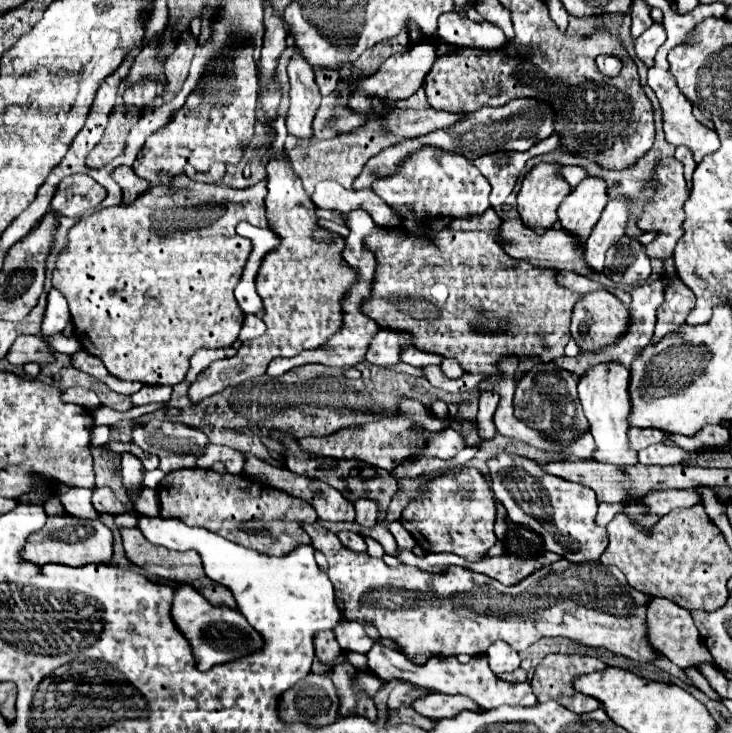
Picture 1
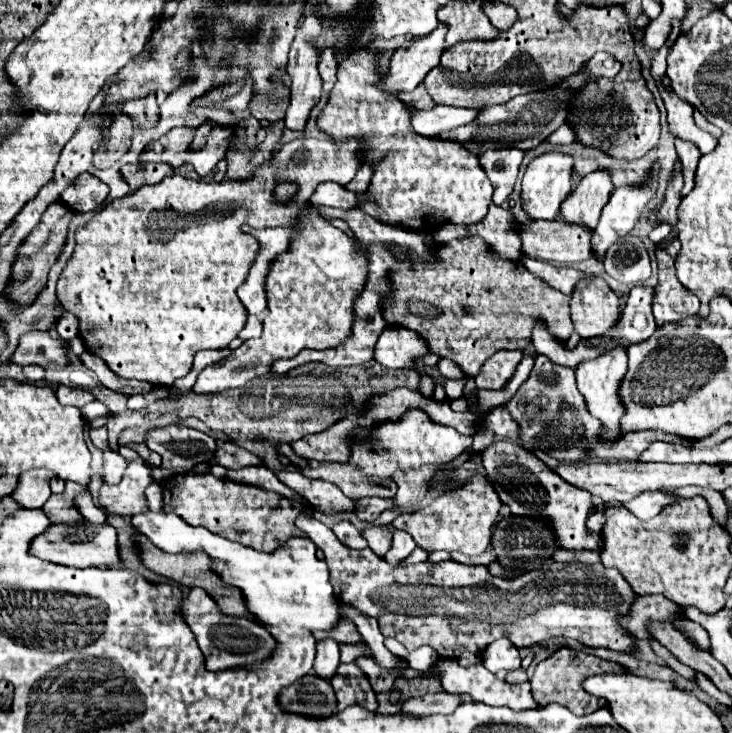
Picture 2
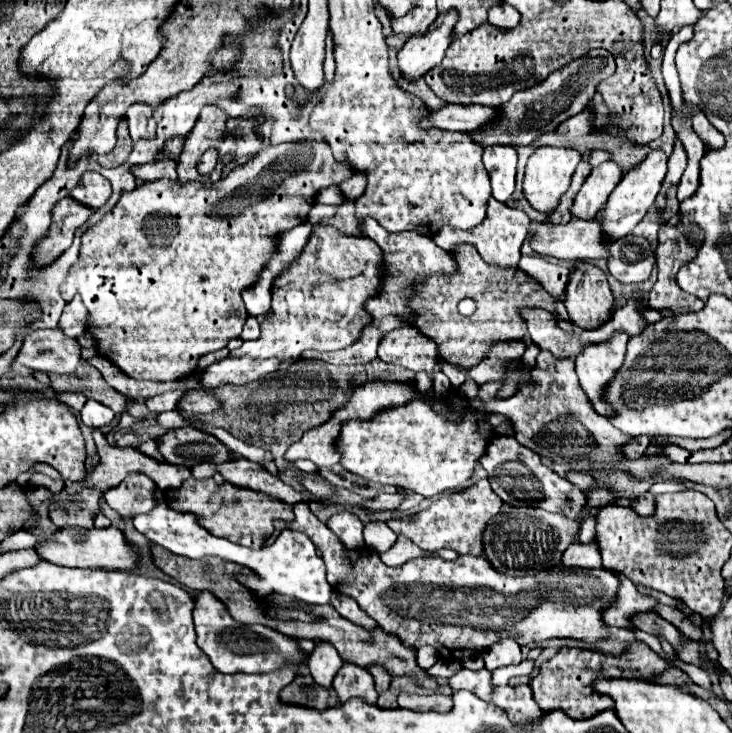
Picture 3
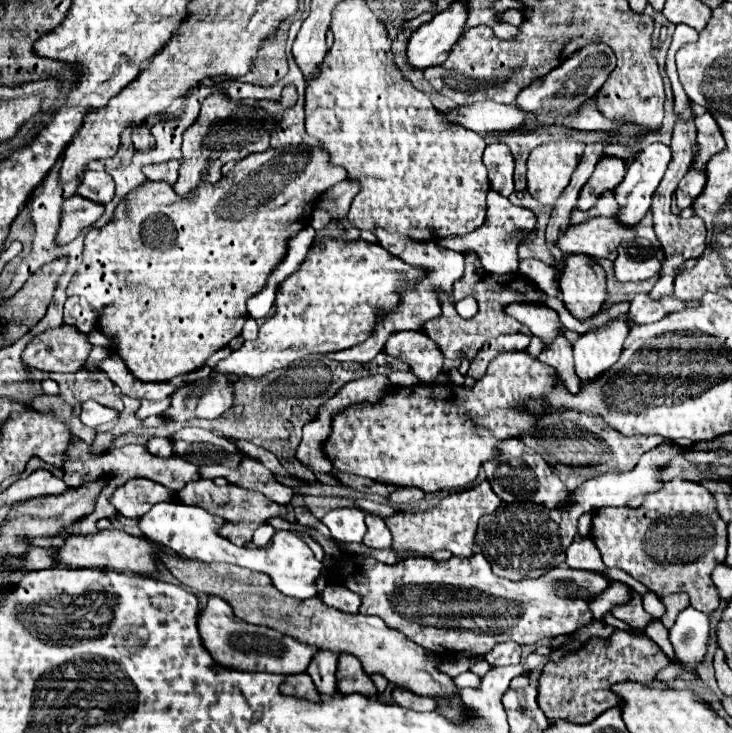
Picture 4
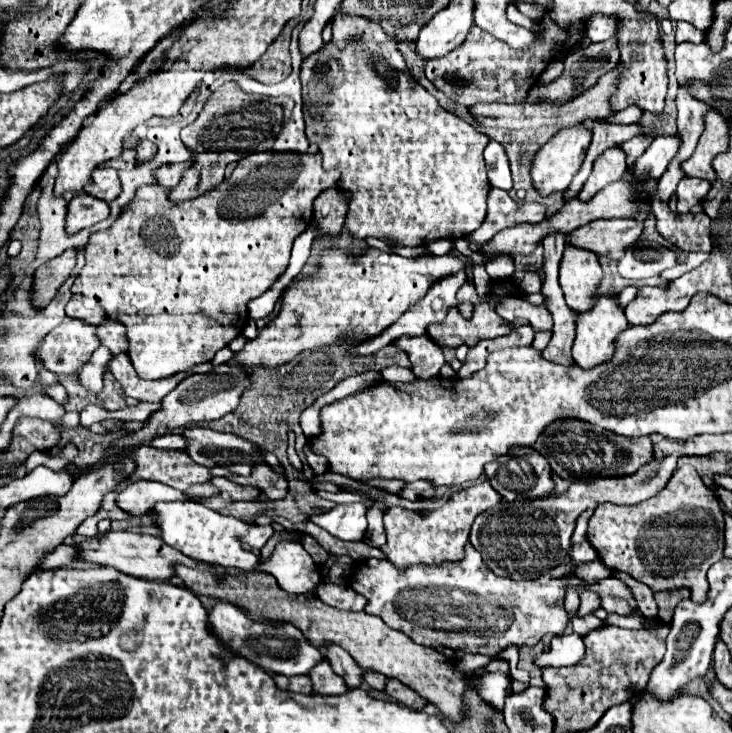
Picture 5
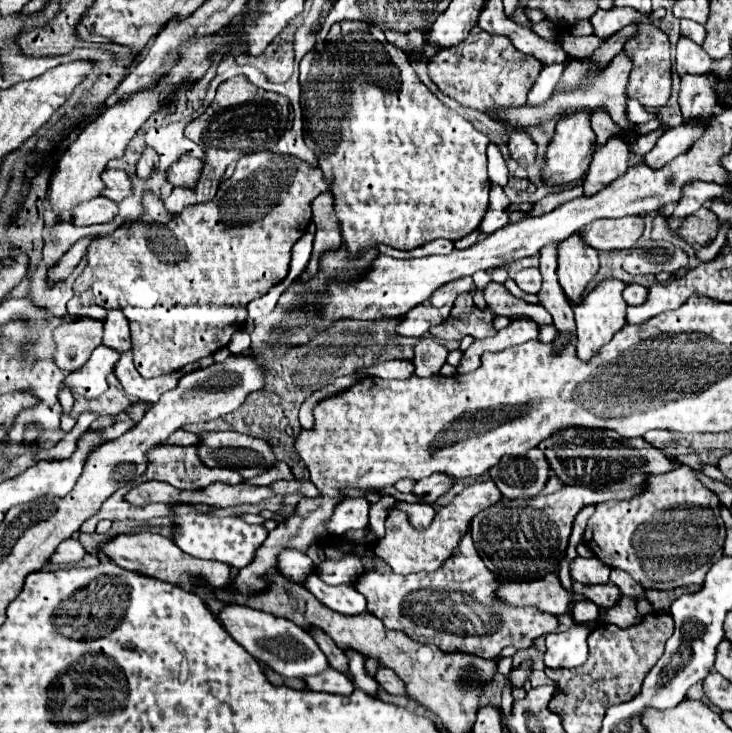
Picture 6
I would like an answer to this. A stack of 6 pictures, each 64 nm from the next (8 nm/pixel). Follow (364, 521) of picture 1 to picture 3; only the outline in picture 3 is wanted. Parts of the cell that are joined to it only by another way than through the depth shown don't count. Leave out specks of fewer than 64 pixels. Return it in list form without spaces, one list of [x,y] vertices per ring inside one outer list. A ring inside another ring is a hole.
[[[398,490],[394,494],[384,492],[384,494],[378,494],[372,500],[362,502],[362,506],[368,508],[368,510],[394,510],[394,508],[398,508],[398,504],[404,502],[404,498],[406,498],[406,494],[402,490]]]

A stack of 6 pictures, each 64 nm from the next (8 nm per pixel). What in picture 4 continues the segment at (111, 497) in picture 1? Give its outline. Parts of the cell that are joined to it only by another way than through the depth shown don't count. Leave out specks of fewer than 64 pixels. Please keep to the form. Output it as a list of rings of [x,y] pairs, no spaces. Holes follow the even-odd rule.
[[[134,478],[112,494],[112,504],[126,518],[144,516],[156,502],[174,500],[174,492],[152,480]]]

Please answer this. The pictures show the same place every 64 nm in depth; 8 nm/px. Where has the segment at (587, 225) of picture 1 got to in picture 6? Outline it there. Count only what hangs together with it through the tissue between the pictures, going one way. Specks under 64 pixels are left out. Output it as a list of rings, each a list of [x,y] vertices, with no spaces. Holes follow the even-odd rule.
[[[612,136],[604,148],[594,152],[594,160],[584,178],[584,194],[592,196],[604,190],[612,180],[624,176],[630,166],[630,150],[624,136]]]

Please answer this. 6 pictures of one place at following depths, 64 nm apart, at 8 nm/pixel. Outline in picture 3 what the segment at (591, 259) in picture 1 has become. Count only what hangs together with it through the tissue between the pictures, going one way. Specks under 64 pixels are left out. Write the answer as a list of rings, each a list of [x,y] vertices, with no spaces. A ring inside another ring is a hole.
[[[654,148],[654,150],[650,150],[646,154],[646,158],[640,164],[636,164],[634,168],[630,168],[624,174],[622,182],[614,188],[614,192],[608,198],[608,204],[604,206],[602,226],[604,226],[604,236],[608,240],[624,238],[646,216],[646,212],[654,204],[654,198],[656,198],[656,194],[660,190],[660,184],[662,184],[664,176],[666,176],[666,162],[668,162],[666,152],[660,150],[660,148]]]

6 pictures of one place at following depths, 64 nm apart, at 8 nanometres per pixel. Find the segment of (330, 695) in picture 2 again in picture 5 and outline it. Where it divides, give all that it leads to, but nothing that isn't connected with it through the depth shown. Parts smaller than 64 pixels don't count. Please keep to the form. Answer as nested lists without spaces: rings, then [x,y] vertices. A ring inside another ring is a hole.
[[[274,676],[274,682],[276,682],[276,686],[282,688],[282,690],[302,692],[302,694],[310,694],[310,692],[312,692],[312,682],[310,682],[308,676],[294,676],[294,678]]]

